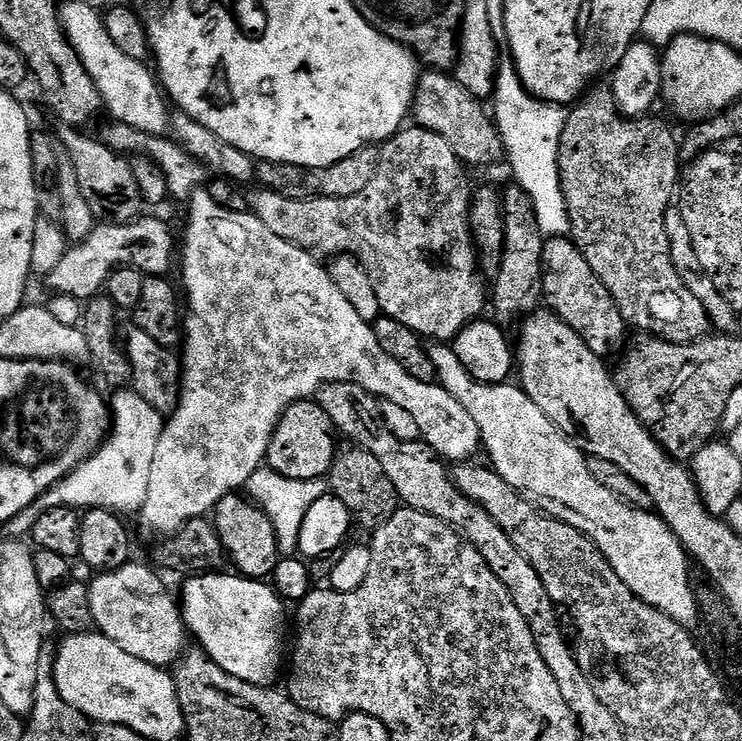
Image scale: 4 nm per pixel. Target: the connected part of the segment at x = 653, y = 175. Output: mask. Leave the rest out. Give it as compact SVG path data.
M604 100L577 103L571 109L573 112L567 113L564 129L560 132L556 166L560 172L560 192L564 195L564 207L568 212L571 239L584 255L588 269L624 319L625 325L632 327L633 324L644 331L641 333L651 334L671 344L694 344L707 333L704 331L708 328L708 318L700 305L684 300L679 286L668 273L670 264L662 243L666 211L664 144L651 119L621 118L615 107Z

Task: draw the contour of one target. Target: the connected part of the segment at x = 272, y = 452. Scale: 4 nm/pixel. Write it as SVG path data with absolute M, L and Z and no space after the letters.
M311 399L299 400L281 413L280 420L273 427L266 455L267 467L287 480L307 482L327 477L338 455L335 439L332 422L320 405Z

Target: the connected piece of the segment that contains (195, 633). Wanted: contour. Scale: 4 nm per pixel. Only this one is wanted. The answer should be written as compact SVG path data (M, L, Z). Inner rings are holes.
M196 574L184 584L184 604L182 600L182 621L185 629L201 644L203 655L217 664L228 676L241 680L243 684L268 686L276 675L281 675L280 643L284 640L284 608L281 600L267 583L250 580L239 574Z

